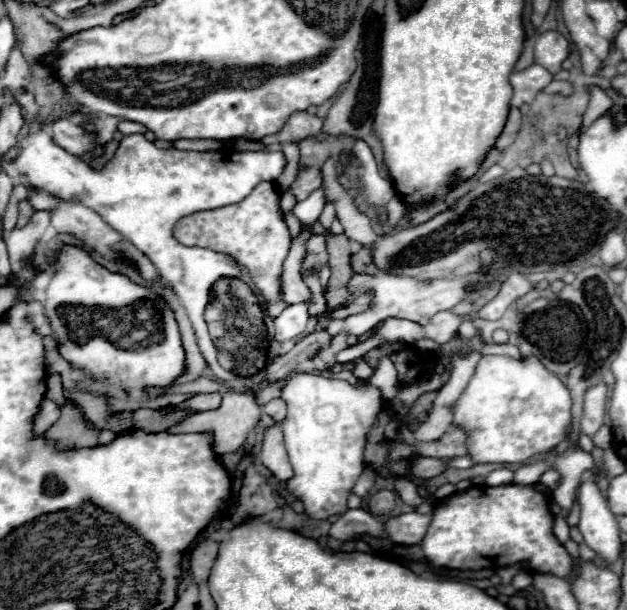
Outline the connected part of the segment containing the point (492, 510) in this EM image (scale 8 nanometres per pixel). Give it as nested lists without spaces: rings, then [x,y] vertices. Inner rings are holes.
[[[513,483],[501,487],[473,485],[467,491],[453,493],[445,501],[439,501],[423,543],[395,547],[395,553],[449,569],[495,569],[519,561],[527,561],[531,571],[545,569],[545,573],[557,573],[557,577],[567,577],[573,569],[573,559],[553,535],[549,497]]]

